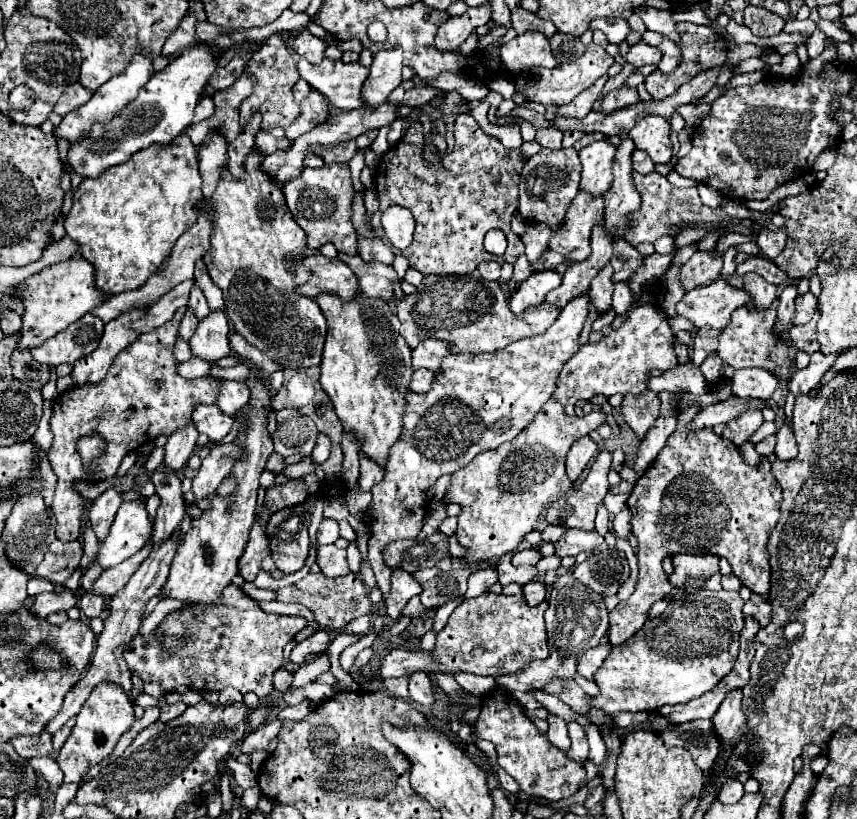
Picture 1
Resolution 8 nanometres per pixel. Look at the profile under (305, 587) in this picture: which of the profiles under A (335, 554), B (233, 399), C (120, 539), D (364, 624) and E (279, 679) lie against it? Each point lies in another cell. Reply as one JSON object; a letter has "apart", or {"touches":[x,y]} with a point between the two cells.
{"A":{"touches":[334,577]},"B":"apart","C":"apart","D":{"touches":[354,620]},"E":"apart"}

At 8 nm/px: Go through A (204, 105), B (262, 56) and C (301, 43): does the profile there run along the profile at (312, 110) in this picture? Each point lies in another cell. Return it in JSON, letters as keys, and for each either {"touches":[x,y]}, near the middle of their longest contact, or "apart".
{"A":"apart","B":{"touches":[296,117]},"C":"apart"}

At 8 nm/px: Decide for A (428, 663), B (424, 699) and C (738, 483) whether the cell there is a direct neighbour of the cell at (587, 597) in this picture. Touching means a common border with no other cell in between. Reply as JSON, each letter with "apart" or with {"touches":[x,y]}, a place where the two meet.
{"A":{"touches":[546,643]},"B":"apart","C":{"touches":[608,622]}}

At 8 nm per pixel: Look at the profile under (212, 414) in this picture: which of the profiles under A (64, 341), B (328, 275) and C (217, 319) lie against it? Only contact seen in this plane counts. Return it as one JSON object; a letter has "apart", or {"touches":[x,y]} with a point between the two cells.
{"A":"apart","B":"apart","C":"apart"}

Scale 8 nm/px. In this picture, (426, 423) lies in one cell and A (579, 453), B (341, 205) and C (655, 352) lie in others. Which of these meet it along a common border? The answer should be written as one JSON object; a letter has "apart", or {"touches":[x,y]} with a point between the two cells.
{"A":"apart","B":"apart","C":{"touches":[561,369]}}

